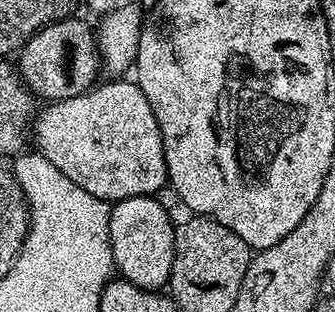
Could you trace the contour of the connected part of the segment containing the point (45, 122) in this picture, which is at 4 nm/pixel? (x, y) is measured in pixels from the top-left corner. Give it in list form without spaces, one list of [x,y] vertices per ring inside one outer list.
[[[111,78],[106,82],[108,84],[101,85],[102,83],[100,83],[98,86],[92,87],[91,91],[82,92],[73,98],[65,98],[64,100],[48,103],[46,105],[47,109],[44,112],[42,109],[33,121],[34,147],[42,152],[45,158],[49,158],[49,162],[53,162],[53,166],[57,166],[57,170],[61,170],[61,174],[65,174],[65,178],[69,178],[69,182],[77,182],[77,186],[81,186],[81,190],[89,190],[89,194],[93,194],[97,198],[114,202],[116,200],[124,200],[125,198],[133,198],[134,196],[155,196],[162,190],[163,184],[165,188],[168,178],[167,167],[165,166],[165,150],[163,149],[163,135],[157,126],[157,118],[153,114],[153,106],[149,102],[149,98],[145,98],[145,94],[139,89],[138,83],[134,79]]]

